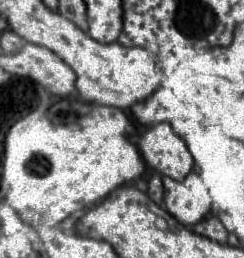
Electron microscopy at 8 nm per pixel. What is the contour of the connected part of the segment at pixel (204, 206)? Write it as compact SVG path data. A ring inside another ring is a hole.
M189 174L183 182L163 178L165 208L183 226L201 222L211 210L211 196L199 174Z

